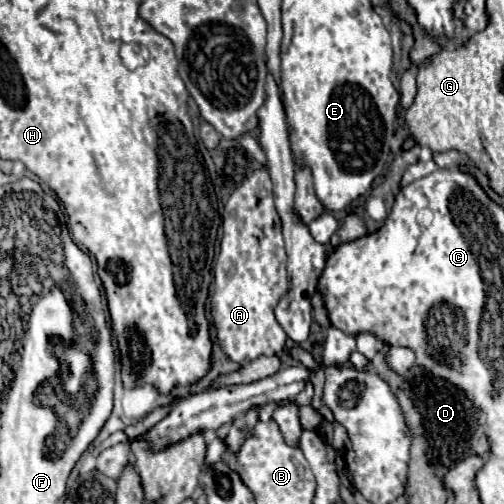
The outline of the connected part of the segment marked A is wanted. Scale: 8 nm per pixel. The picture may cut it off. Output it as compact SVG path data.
M265 167L257 169L249 179L245 179L229 197L225 213L221 213L223 235L220 240L220 253L215 260L212 274L215 295L211 297L213 321L217 327L217 337L231 361L241 365L257 359L259 355L279 355L285 347L287 333L275 319L275 305L287 295L287 255L281 233L281 219L273 205L273 183Z

